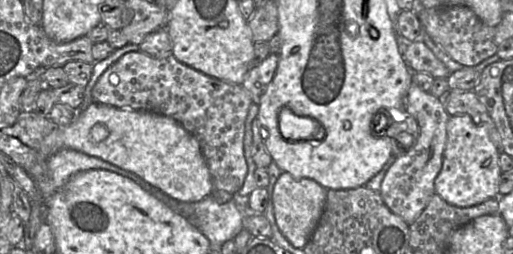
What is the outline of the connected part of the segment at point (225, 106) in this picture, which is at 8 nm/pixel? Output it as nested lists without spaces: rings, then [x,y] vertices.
[[[130,52],[111,65],[92,89],[95,103],[116,108],[149,111],[178,121],[199,142],[214,191],[236,194],[248,167],[244,156],[245,121],[252,99],[241,84],[227,83],[178,61],[174,55],[153,58]]]

